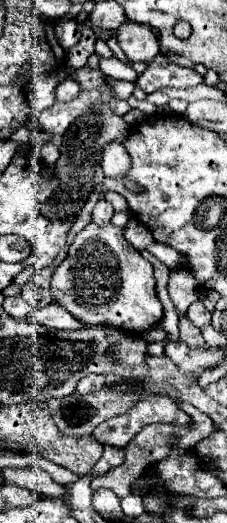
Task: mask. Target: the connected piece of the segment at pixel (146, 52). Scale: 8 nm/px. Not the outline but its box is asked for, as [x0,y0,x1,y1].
[116,22,160,62]

